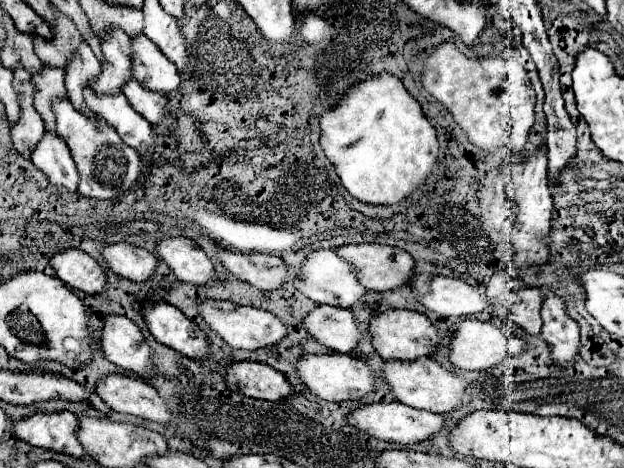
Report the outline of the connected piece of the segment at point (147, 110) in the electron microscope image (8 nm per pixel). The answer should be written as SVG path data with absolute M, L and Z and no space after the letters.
M132 78L130 82L126 82L126 90L124 96L128 98L130 106L144 116L152 126L158 126L164 118L164 108L168 104L168 98L162 98L162 94L150 94L148 90L142 90L142 86L138 86L138 82Z

